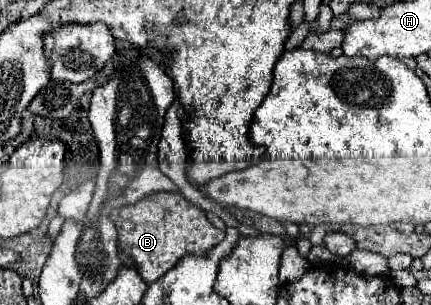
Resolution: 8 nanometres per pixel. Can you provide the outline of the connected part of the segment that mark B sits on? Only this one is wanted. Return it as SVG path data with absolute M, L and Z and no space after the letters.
M152 193L134 205L122 205L112 209L110 219L118 229L120 249L134 259L138 275L146 283L152 283L158 277L166 275L166 271L176 265L180 257L188 253L202 255L224 239L224 231L216 229L208 221L206 213L188 199L184 199L180 193Z

